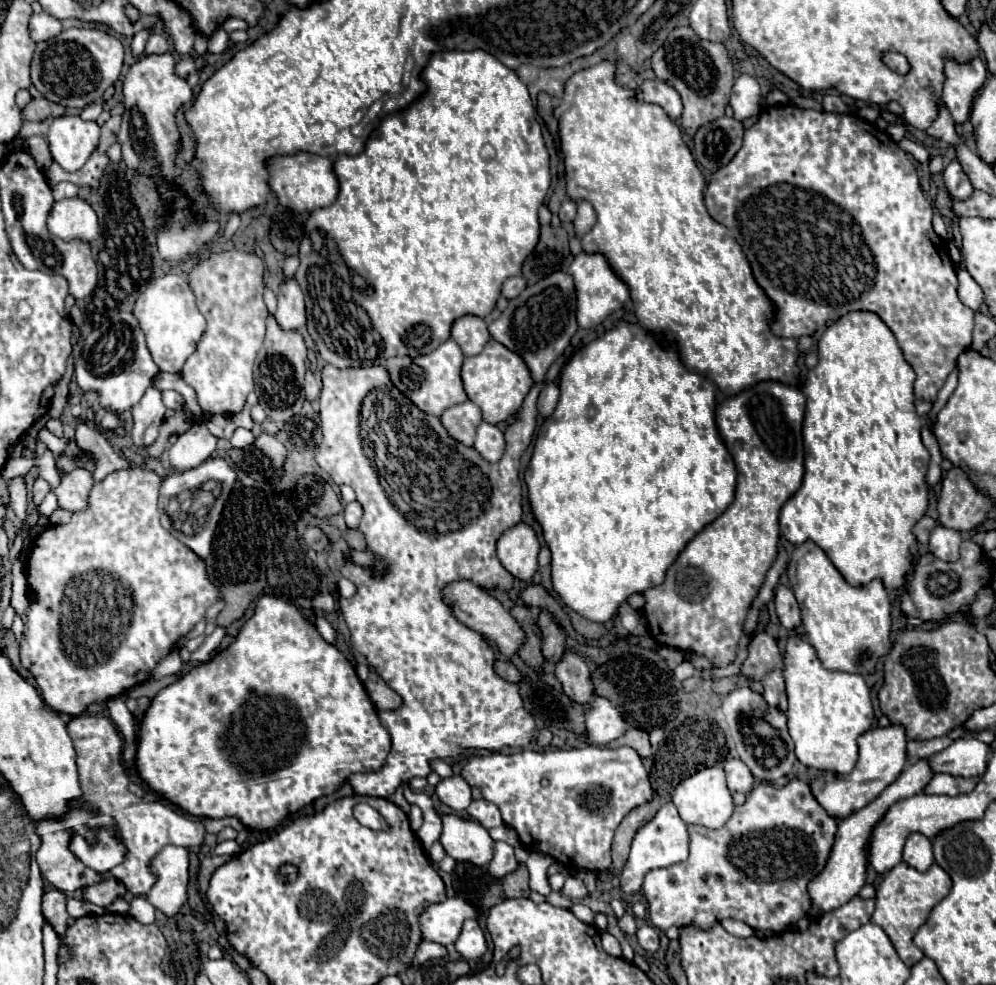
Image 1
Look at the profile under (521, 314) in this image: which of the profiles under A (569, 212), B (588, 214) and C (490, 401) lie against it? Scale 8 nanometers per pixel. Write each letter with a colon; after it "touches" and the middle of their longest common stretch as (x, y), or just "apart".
A: apart
B: apart
C: touches (515, 353)

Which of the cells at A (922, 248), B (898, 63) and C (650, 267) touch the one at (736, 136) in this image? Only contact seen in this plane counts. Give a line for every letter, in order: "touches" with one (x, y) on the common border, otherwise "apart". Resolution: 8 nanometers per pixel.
A: touches (734, 155)
B: apart
C: touches (695, 160)

